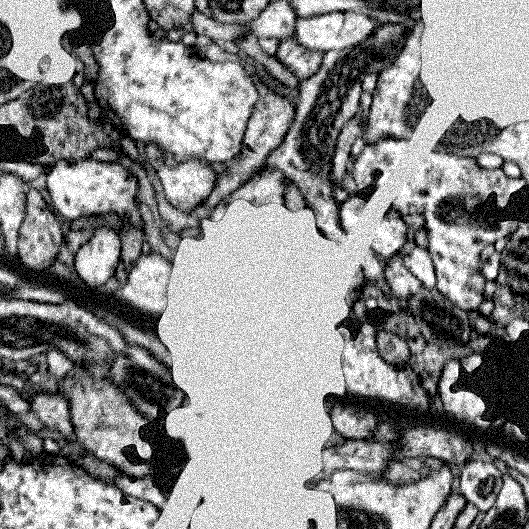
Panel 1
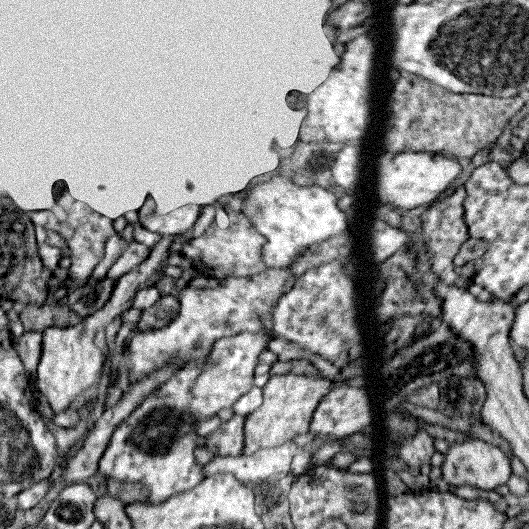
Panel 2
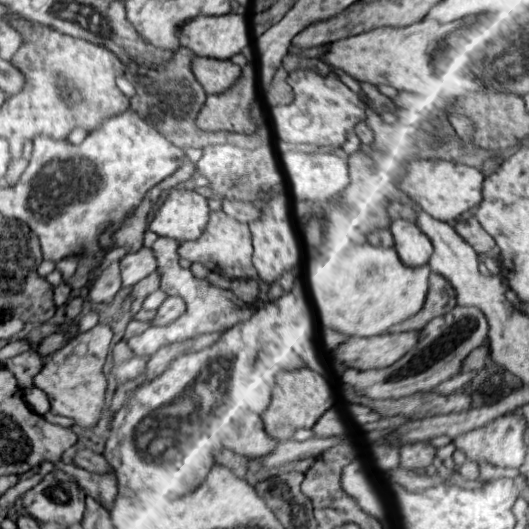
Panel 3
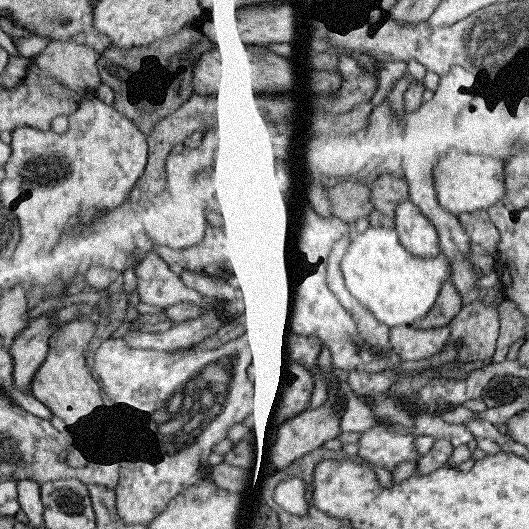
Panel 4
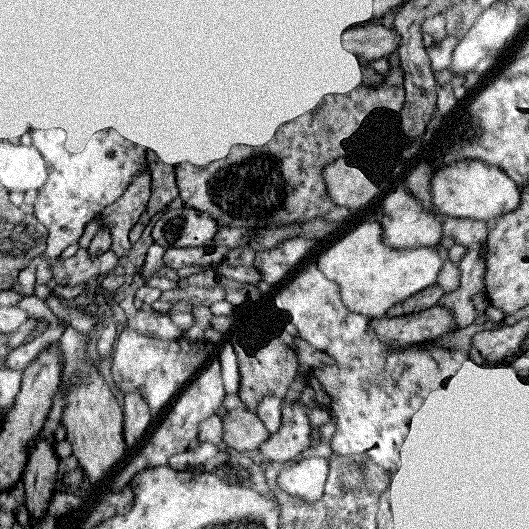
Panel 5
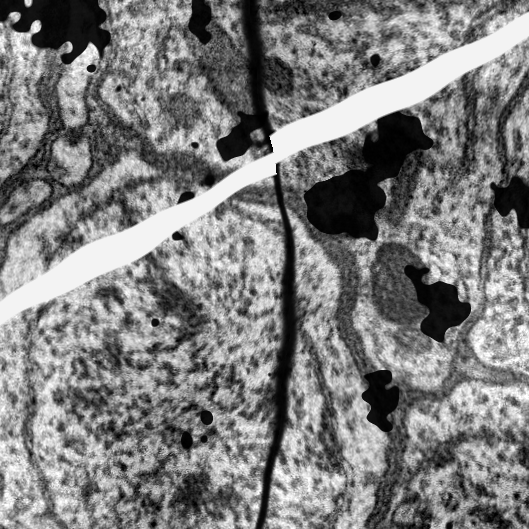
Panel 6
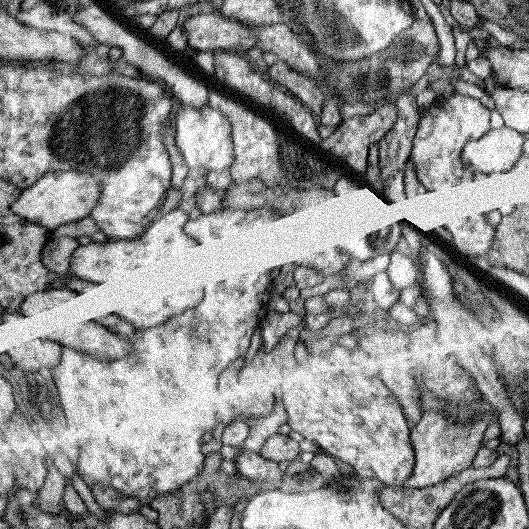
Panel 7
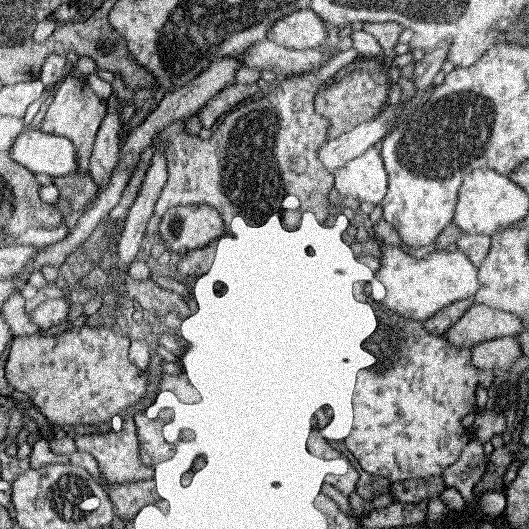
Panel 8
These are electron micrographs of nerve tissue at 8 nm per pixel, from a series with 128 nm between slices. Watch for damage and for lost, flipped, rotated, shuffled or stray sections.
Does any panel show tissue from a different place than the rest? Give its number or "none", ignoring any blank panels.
6

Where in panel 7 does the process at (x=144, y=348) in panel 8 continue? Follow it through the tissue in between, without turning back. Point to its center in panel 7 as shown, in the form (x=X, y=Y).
(x=397, y=379)

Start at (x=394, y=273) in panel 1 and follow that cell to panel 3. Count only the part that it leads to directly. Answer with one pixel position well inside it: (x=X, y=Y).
(x=139, y=265)

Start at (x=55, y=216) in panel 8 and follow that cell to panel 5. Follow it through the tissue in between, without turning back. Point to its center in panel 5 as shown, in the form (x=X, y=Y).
(x=14, y=239)

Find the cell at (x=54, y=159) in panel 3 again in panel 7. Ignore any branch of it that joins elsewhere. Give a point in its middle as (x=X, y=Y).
(x=442, y=132)

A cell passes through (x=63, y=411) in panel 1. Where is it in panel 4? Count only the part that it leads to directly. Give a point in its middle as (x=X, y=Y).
(x=442, y=450)

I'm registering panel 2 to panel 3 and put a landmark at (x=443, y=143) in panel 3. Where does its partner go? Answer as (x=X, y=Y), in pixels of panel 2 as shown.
(x=425, y=138)

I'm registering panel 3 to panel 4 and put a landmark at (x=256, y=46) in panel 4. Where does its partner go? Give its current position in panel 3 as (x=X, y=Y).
(x=225, y=60)

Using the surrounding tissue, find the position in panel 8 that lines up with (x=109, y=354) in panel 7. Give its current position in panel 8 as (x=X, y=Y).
(x=439, y=349)

